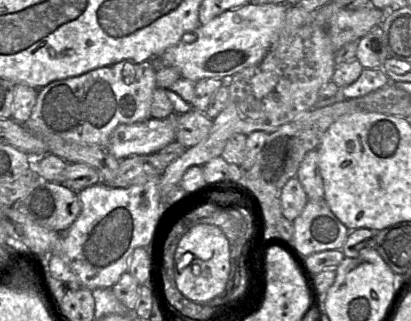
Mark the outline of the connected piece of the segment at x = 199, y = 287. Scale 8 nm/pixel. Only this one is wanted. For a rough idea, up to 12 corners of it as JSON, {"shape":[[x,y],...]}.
{"shape":[[192,227],[174,261],[177,287],[207,303],[231,271],[226,235]]}

